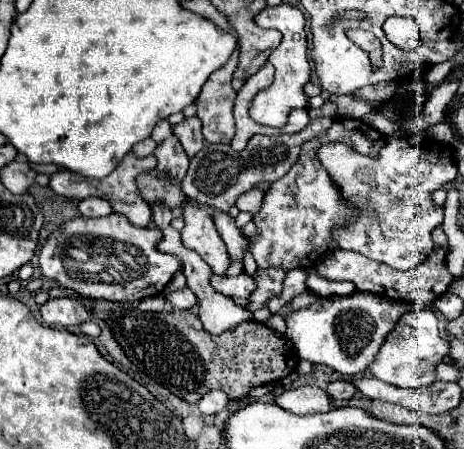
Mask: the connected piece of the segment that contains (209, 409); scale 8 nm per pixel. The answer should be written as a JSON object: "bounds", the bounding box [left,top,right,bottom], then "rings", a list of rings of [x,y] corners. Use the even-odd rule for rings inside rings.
{"bounds":[197,391,229,415],"rings":[[[209,391],[207,395],[201,397],[201,401],[197,405],[203,415],[215,415],[225,409],[227,401],[229,401],[229,397],[223,391]]]}

